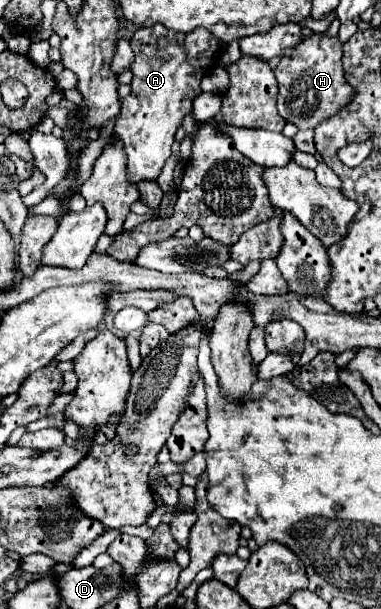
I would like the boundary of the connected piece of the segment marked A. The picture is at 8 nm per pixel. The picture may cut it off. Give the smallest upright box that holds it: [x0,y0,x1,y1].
[113,25,221,185]

